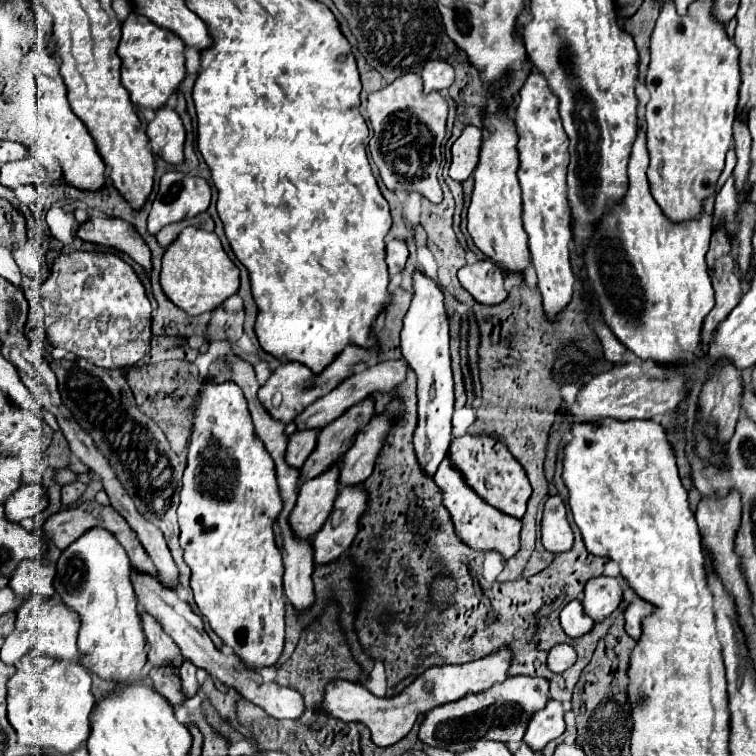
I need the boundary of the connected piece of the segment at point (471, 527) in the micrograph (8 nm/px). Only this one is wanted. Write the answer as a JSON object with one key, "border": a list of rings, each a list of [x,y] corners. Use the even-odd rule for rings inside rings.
{"border":[[[448,457],[440,463],[434,479],[436,479],[438,489],[444,493],[442,501],[444,501],[444,507],[448,509],[448,513],[452,517],[452,523],[454,523],[454,529],[456,529],[456,535],[460,537],[460,541],[464,541],[466,545],[470,545],[476,551],[496,551],[504,559],[510,559],[518,553],[518,549],[520,549],[520,527],[522,527],[520,521],[510,517],[510,515],[500,513],[498,509],[490,507],[480,497],[476,497],[476,493],[464,483],[460,471],[450,467]]]}

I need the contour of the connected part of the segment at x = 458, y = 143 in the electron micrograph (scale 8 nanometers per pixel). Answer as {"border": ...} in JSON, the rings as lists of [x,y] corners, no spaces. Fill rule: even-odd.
{"border":[[[468,125],[462,135],[452,145],[452,165],[450,177],[454,181],[466,181],[478,165],[478,153],[482,145],[482,131],[474,125]]]}

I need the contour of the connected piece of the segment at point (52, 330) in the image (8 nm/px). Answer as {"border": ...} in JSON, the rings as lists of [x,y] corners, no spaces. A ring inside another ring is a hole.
{"border":[[[74,251],[58,257],[48,281],[42,285],[40,301],[46,315],[46,335],[54,347],[64,347],[106,369],[132,367],[150,351],[150,301],[138,275],[114,253]]]}

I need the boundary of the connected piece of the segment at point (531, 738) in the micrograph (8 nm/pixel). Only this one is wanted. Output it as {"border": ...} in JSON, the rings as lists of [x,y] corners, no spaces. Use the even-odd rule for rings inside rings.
{"border":[[[550,699],[548,705],[532,715],[532,721],[528,721],[528,729],[524,735],[524,741],[534,749],[540,751],[544,745],[548,745],[552,739],[560,737],[564,733],[564,707],[560,701]]]}

